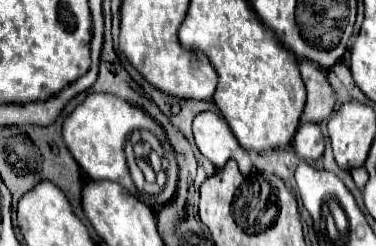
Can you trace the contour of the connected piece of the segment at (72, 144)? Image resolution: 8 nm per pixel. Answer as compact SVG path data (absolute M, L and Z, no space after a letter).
M93 92L89 94L83 104L79 104L63 122L63 142L67 146L67 150L71 152L71 156L77 160L77 164L83 168L83 172L87 174L87 178L91 180L111 180L121 184L125 190L129 190L135 198L149 202L149 196L141 194L129 174L127 162L125 162L125 142L129 140L131 132L135 130L151 130L159 142L165 148L165 158L167 158L167 184L163 188L163 192L157 196L157 208L165 206L177 190L177 176L179 176L179 168L175 162L175 154L167 142L167 136L163 132L163 128L141 108L125 102L123 98L109 94L109 92Z

